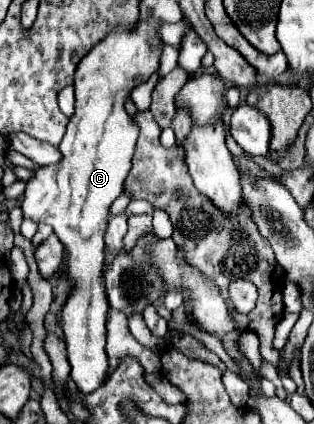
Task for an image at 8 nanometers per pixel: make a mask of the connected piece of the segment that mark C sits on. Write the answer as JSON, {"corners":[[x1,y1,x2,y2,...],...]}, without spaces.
{"corners":[[138,21,134,29,114,29,104,41,100,41,80,63,74,75,74,89,76,89,76,113,72,115,66,135,60,143,60,151,64,153,62,161,58,165,40,167,32,181,26,185,24,201,22,201,22,213,24,219,32,219,38,223,46,223,54,229,58,239,64,243,64,249,68,251,68,275,74,283,72,293,68,295,60,319,62,329,66,335,66,351,68,361,72,365,72,379,76,387,82,393,96,391,106,377,108,371,108,355,106,355,106,313,110,311,104,283,102,283,102,267,104,267,104,231,108,227,108,213,112,201,122,193,124,179,130,171,130,161,134,153,134,145,138,139,138,125,134,119,126,113,124,103,130,97,130,91,148,81,148,77,158,69,160,65,160,53,162,43,158,43,156,37,156,25]]}

